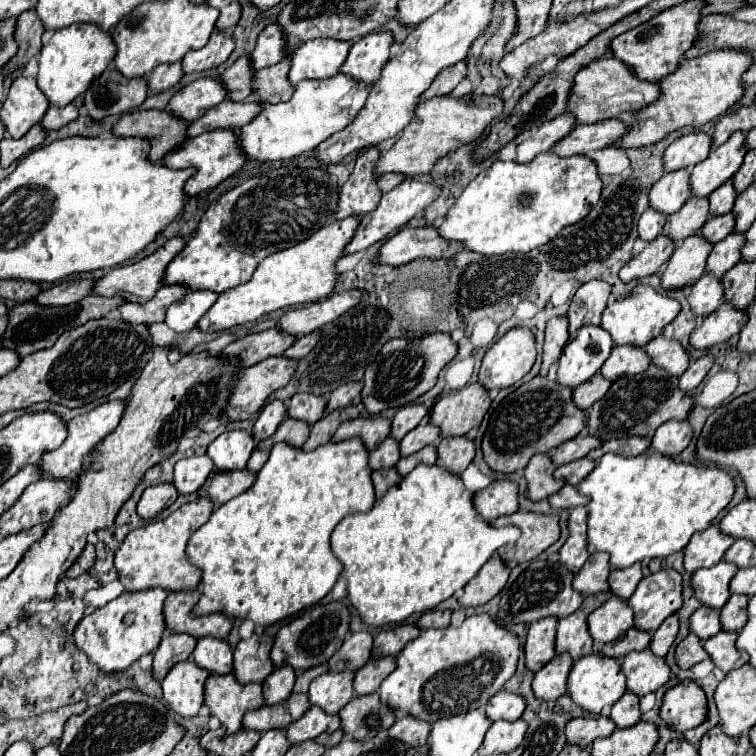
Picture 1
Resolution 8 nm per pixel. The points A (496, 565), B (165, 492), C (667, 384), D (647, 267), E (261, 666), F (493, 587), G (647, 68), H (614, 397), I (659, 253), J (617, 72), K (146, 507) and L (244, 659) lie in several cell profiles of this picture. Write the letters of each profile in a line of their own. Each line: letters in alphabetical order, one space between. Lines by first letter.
A F
B K
C H
D I
E L
G
J

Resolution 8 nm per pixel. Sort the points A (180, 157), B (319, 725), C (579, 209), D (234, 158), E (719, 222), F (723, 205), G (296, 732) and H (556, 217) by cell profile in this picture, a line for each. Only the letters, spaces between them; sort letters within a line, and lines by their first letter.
A D
B G
C H
E
F

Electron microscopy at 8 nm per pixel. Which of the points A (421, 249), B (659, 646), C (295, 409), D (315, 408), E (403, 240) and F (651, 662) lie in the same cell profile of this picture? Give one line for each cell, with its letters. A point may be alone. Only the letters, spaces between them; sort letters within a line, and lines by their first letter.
A E
B
C D
F

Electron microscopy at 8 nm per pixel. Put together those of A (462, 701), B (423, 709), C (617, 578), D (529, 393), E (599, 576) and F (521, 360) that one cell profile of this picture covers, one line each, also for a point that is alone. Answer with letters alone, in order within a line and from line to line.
A B
C
D
E
F

